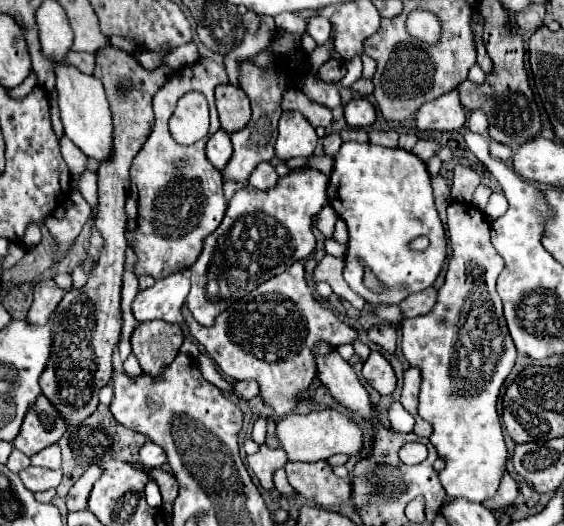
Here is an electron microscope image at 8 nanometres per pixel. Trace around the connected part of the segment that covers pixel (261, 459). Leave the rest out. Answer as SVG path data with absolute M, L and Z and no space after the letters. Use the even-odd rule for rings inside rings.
M260 444L260 450L256 454L250 454L248 456L248 464L252 468L252 472L256 474L256 478L260 480L260 484L266 488L266 490L272 490L274 484L272 484L272 476L278 468L282 468L286 464L286 452L282 450L274 450L274 448L268 448L268 444Z

